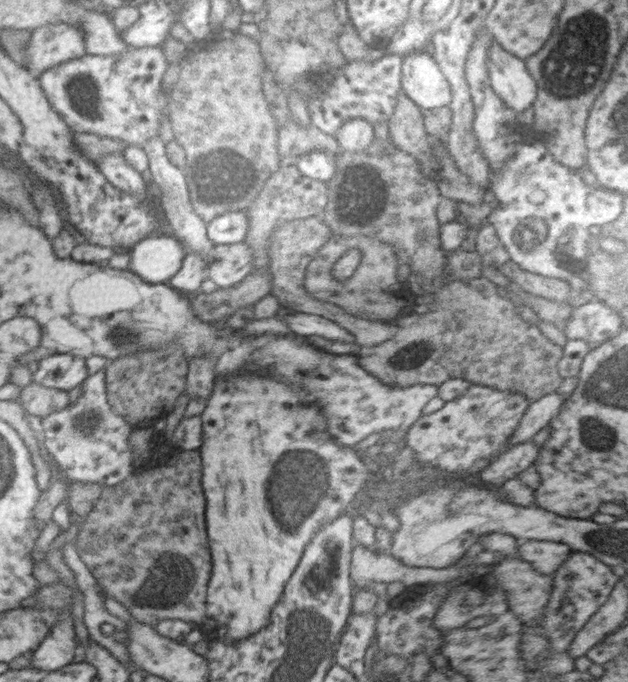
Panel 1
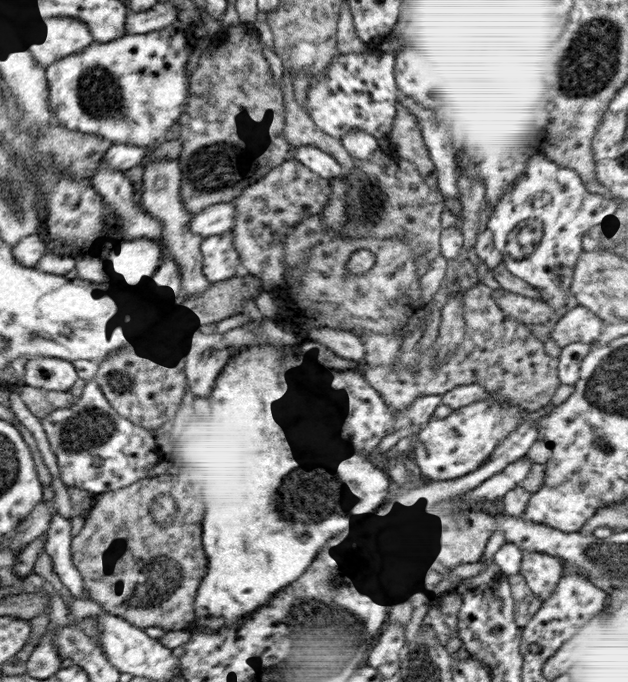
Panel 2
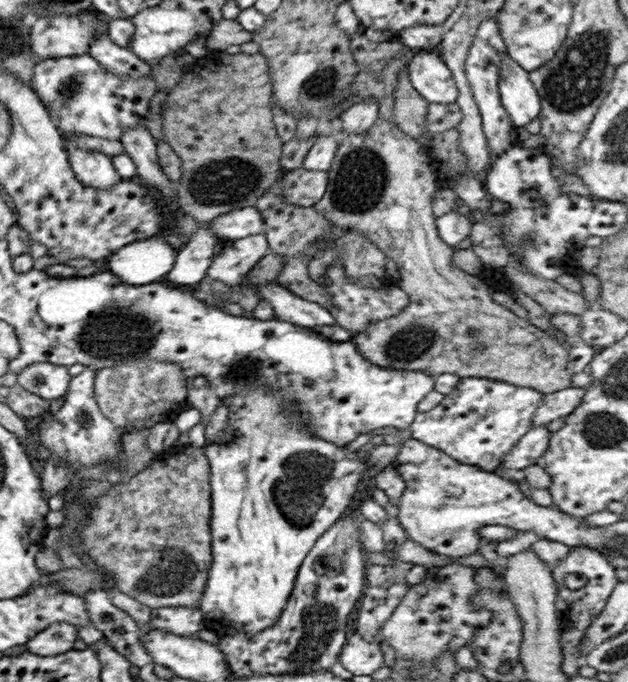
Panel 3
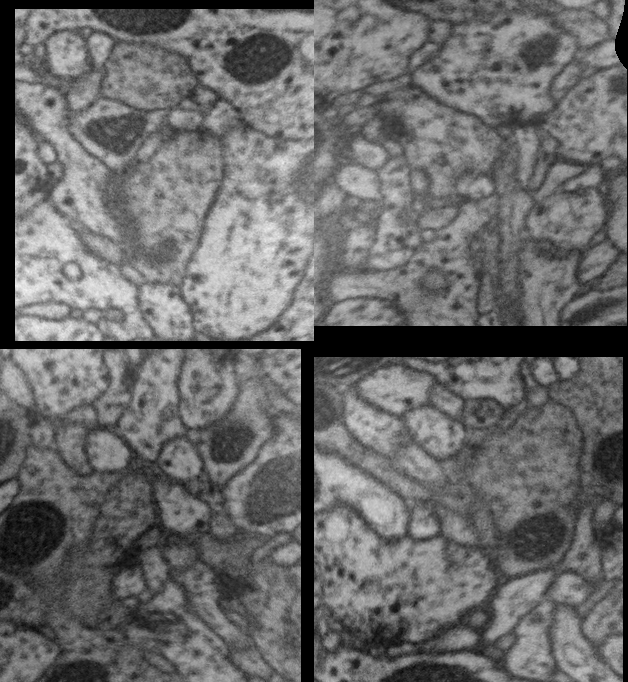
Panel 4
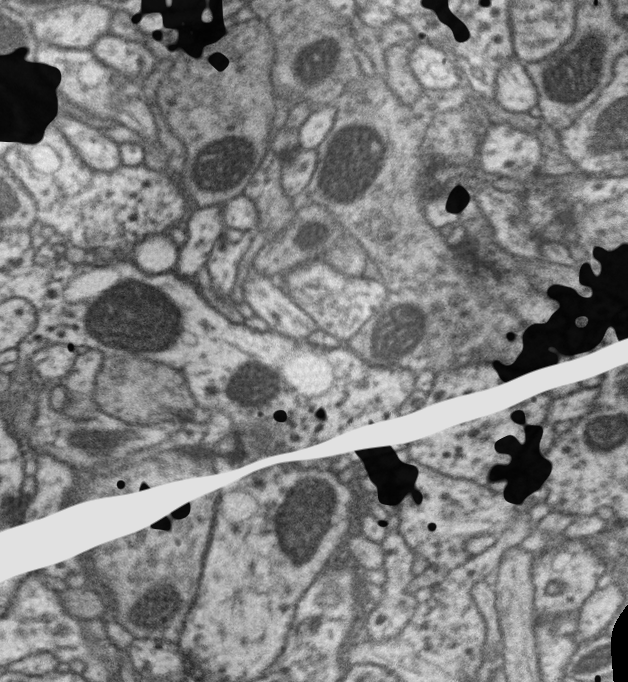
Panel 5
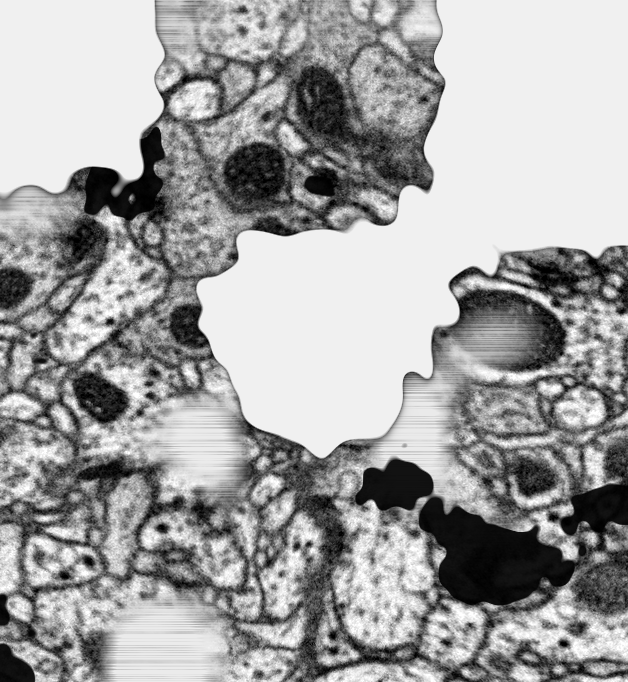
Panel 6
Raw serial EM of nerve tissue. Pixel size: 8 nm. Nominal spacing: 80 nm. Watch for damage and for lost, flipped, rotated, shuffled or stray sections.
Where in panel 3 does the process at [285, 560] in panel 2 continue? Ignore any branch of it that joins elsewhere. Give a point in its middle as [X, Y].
[276, 486]

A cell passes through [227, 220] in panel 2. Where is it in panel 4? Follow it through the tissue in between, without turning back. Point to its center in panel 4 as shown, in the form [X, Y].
[571, 589]

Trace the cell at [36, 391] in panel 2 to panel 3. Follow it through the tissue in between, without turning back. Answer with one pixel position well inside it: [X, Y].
[25, 404]

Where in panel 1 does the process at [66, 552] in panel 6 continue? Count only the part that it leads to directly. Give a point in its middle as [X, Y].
[583, 586]

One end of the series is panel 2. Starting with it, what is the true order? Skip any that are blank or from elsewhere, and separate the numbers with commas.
2, 1, 3, 5, 4, 6

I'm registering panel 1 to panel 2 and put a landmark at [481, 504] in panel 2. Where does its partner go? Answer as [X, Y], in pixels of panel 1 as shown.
[473, 497]

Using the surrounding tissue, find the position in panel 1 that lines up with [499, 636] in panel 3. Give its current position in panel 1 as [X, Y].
[482, 643]

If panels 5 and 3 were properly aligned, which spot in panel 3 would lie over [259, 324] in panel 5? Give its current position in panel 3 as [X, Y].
[262, 315]

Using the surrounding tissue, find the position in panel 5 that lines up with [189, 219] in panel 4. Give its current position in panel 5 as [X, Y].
[185, 565]

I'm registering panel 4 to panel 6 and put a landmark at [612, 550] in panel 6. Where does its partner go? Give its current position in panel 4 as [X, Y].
[33, 193]

